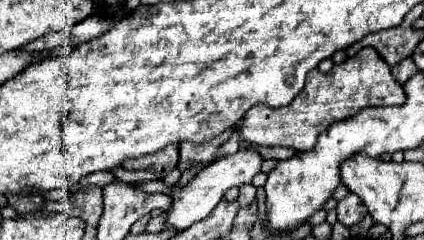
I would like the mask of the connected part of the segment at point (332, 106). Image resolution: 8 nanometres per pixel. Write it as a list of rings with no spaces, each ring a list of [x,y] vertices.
[[[364,47],[354,57],[332,67],[330,73],[320,73],[312,69],[306,75],[304,89],[294,97],[294,101],[280,109],[270,109],[262,105],[254,105],[246,111],[240,121],[238,135],[246,145],[282,145],[292,147],[296,151],[308,151],[316,145],[316,137],[328,129],[332,123],[356,115],[356,111],[364,107],[380,107],[380,105],[400,105],[404,103],[404,89],[394,81],[390,67],[372,51],[372,47]]]

